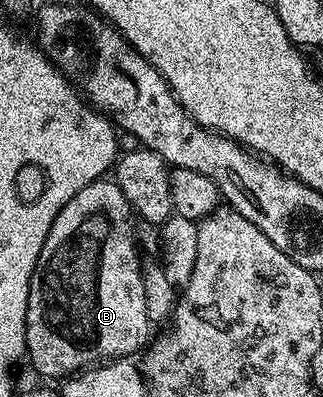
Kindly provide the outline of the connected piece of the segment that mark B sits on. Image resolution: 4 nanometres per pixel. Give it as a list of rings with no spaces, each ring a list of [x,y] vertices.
[[[103,178],[84,186],[52,222],[30,279],[26,311],[26,356],[40,375],[69,378],[103,361],[133,357],[133,352],[141,353],[147,347],[152,325],[144,310],[142,261],[130,216],[132,209],[120,186]]]

